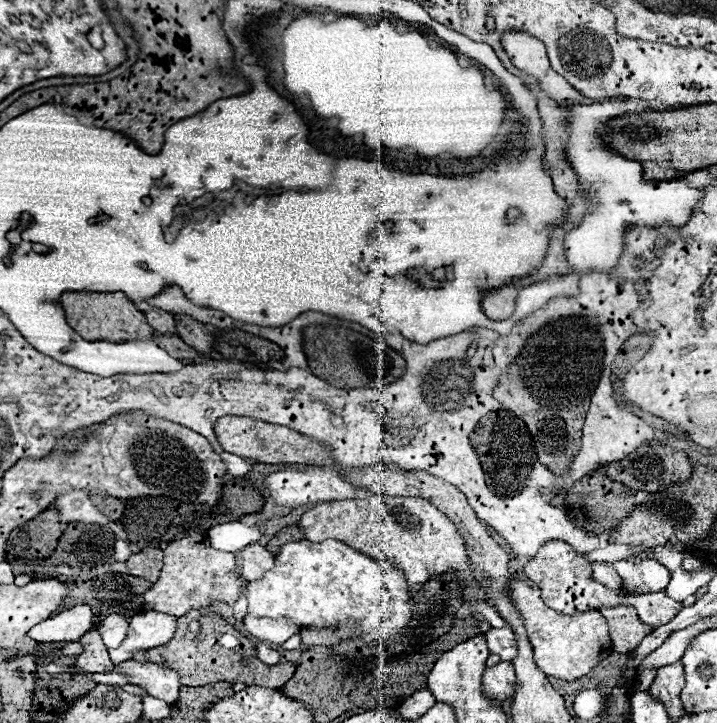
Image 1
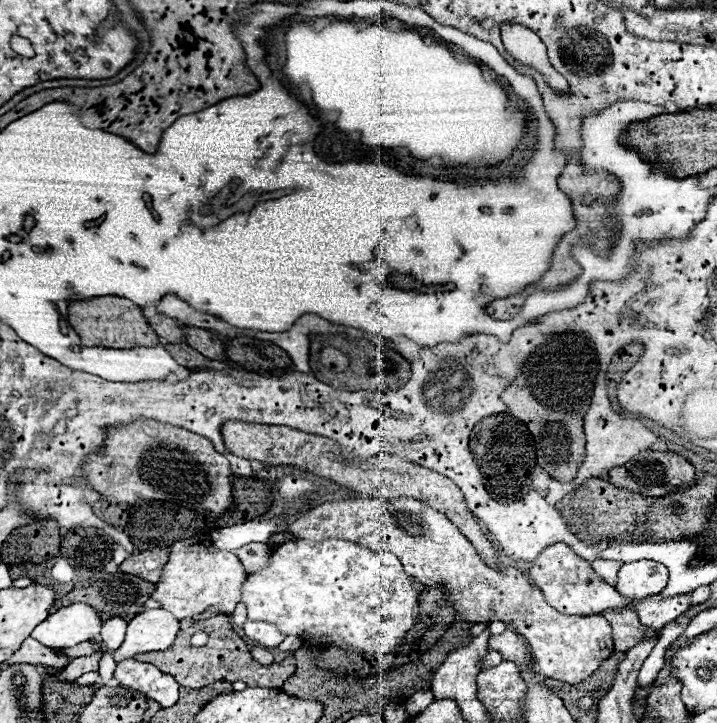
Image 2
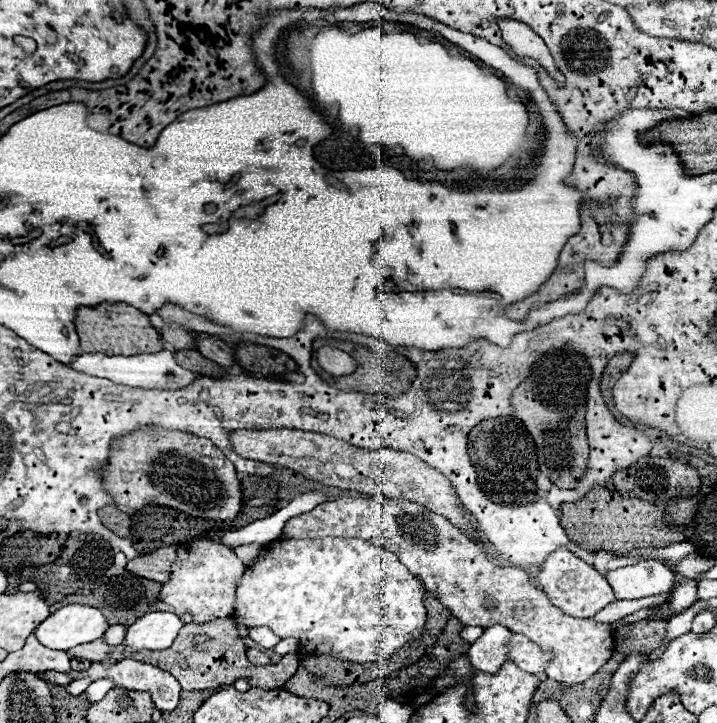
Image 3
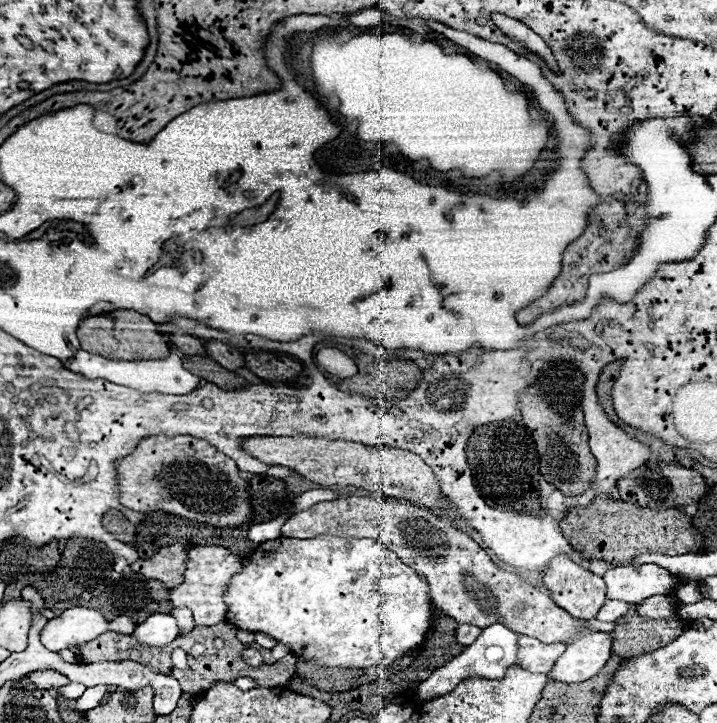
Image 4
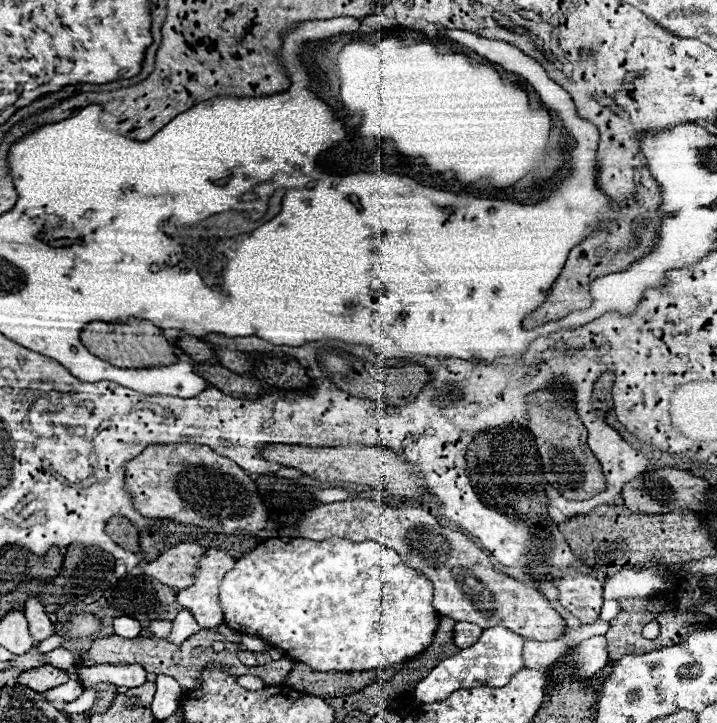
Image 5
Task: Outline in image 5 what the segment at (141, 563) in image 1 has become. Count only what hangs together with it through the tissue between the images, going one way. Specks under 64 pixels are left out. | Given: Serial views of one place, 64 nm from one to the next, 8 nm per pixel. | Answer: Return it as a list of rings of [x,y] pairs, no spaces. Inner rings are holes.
[[[182,542],[160,554],[154,562],[144,564],[142,572],[160,580],[166,586],[182,590],[194,582],[194,572],[198,570],[200,558],[204,554],[206,550],[200,544]]]

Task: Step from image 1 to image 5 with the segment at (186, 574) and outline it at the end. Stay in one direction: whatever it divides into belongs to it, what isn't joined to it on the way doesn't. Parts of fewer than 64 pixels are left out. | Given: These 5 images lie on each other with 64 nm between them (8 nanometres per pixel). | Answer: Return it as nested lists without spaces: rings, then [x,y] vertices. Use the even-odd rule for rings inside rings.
[[[208,550],[206,556],[200,560],[194,584],[178,592],[178,602],[194,614],[200,628],[214,628],[222,624],[218,586],[232,564],[234,558],[230,558],[222,550]]]

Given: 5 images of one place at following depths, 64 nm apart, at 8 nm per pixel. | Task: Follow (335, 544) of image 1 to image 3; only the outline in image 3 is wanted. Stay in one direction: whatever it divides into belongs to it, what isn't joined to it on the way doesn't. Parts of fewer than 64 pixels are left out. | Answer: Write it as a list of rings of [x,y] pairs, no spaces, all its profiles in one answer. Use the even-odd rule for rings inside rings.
[[[314,538],[314,540],[274,540],[262,546],[256,562],[236,582],[234,612],[248,628],[268,626],[276,636],[296,638],[300,652],[330,656],[344,662],[382,662],[420,636],[426,624],[422,582],[398,560],[396,554],[372,546],[360,538]]]

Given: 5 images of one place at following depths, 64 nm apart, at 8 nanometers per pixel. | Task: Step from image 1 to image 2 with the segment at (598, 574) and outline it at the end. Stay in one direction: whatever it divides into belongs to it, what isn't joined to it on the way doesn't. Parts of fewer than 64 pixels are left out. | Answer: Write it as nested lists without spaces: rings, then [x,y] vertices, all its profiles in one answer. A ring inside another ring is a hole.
[[[596,559],[591,562],[591,566],[604,580],[608,580],[608,584],[611,586],[616,585],[616,573],[618,572],[622,562],[606,559]]]

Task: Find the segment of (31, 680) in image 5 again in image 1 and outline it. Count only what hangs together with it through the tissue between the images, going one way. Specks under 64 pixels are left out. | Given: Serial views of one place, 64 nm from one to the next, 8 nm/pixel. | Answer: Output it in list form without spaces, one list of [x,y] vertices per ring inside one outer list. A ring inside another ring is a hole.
[[[98,632],[86,634],[80,642],[84,644],[84,654],[76,658],[76,664],[70,668],[70,674],[114,670],[114,664],[110,662],[106,646],[102,644],[102,638],[100,638]]]

